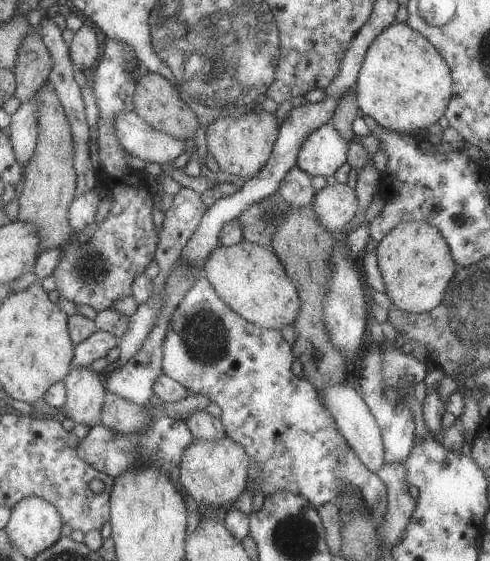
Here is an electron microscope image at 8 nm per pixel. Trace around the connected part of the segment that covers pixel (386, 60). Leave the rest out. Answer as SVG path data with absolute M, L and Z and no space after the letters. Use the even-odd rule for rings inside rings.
M395 21L379 32L365 52L354 89L356 106L365 116L372 117L382 128L402 135L413 135L421 129L426 130L444 115L451 97L451 84L449 66L435 47L405 22Z

